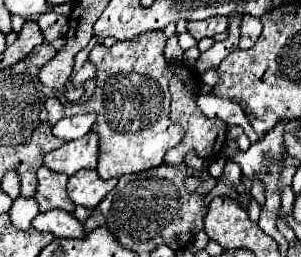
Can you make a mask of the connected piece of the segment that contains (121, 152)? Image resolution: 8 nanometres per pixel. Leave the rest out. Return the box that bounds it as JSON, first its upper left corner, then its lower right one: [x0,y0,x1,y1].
[64,31,182,179]

